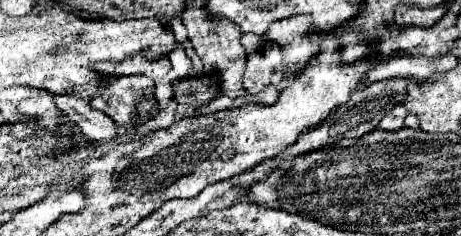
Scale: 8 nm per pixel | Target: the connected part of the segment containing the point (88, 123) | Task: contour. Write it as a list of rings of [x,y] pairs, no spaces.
[[[67,94],[55,98],[61,112],[69,116],[93,144],[113,144],[117,138],[117,124],[107,114],[89,108],[87,102],[87,98],[73,98]]]

